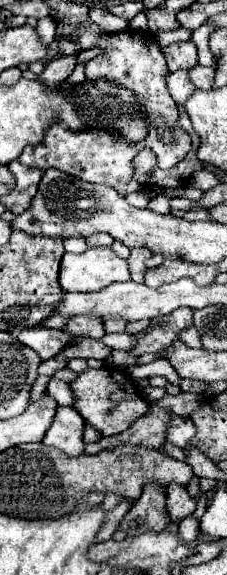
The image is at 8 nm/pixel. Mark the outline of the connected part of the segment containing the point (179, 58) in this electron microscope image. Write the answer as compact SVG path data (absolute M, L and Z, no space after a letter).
M180 41L180 43L172 43L168 47L162 47L166 61L168 61L168 69L170 71L178 71L178 69L192 69L198 63L198 55L196 55L196 45L192 41Z

